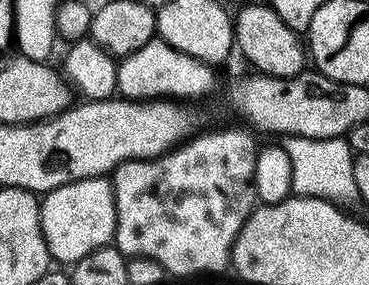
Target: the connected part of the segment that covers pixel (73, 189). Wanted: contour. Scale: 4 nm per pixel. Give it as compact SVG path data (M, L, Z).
M108 176L79 179L40 198L42 234L54 262L76 263L97 249L106 248L117 230L117 201Z

